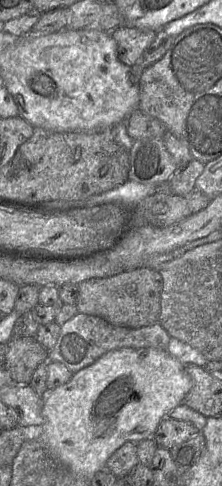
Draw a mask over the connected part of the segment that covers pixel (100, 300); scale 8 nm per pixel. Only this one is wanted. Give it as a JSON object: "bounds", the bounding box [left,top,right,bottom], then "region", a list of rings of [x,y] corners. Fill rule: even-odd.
{"bounds":[76,267,163,328],"region":[[[140,267],[108,278],[89,279],[78,284],[76,307],[79,313],[100,317],[107,322],[129,328],[150,326],[159,321],[163,279],[158,269]]]}

